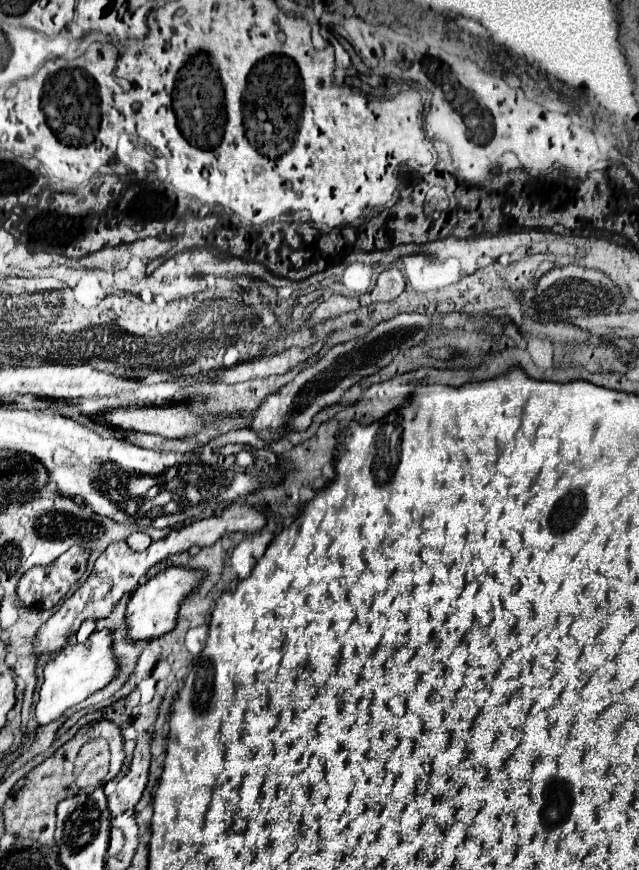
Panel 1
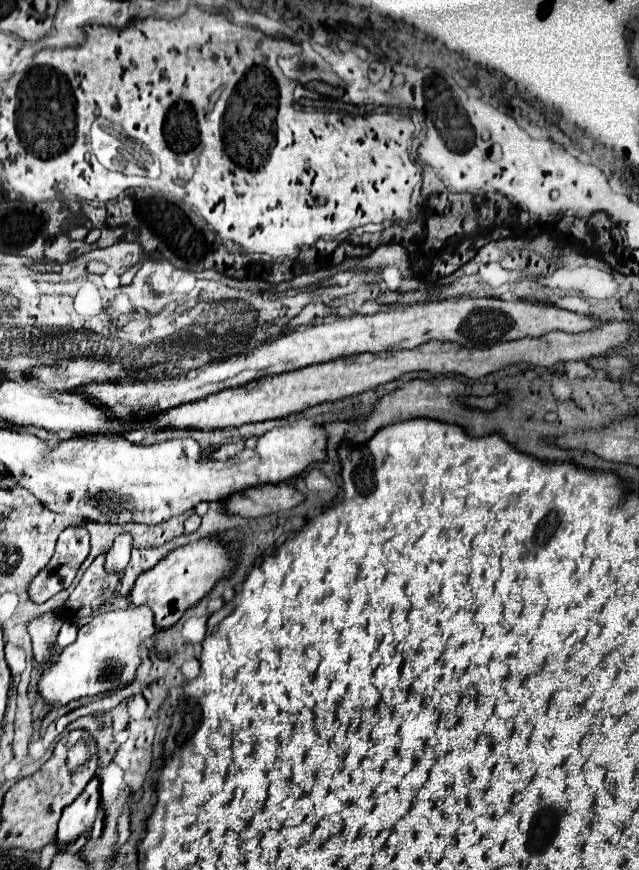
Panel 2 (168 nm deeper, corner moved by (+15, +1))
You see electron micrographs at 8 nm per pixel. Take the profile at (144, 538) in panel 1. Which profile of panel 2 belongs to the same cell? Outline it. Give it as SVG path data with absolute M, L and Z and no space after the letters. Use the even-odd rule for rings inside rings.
M123 533L115 539L111 551L107 553L107 559L105 559L105 571L107 573L115 573L115 575L121 575L123 569L127 567L129 563L129 553L131 553L131 535Z

